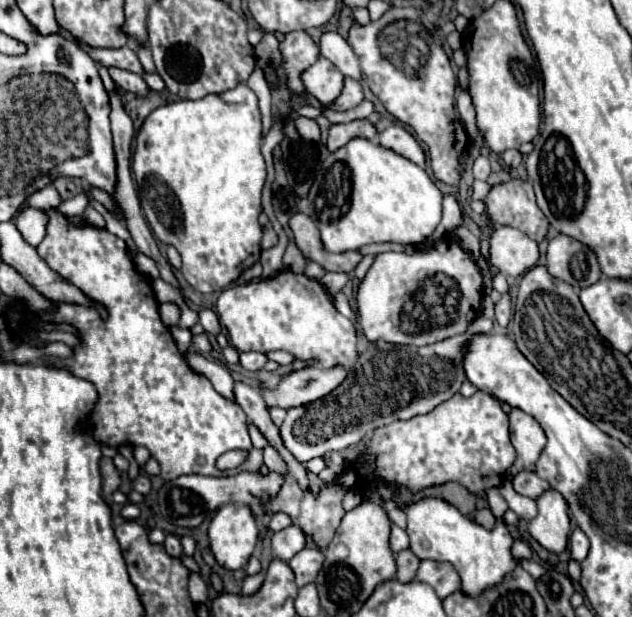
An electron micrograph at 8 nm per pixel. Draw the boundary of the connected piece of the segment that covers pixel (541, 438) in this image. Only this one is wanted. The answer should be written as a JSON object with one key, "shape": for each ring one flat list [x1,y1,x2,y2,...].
{"shape":[[512,408,512,412,510,412,510,442,518,452,518,460,508,470,508,474,510,474,510,476,506,474,508,480,512,480,512,476,516,476,520,470,534,468,536,458,540,456,540,452,546,446,546,434,532,416,528,416,526,412,522,412,518,408]]}

